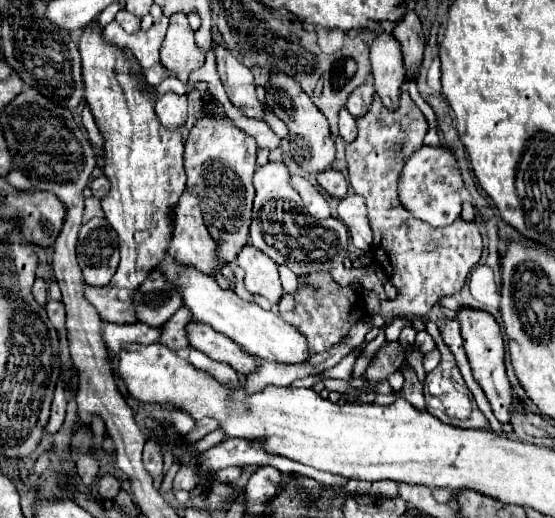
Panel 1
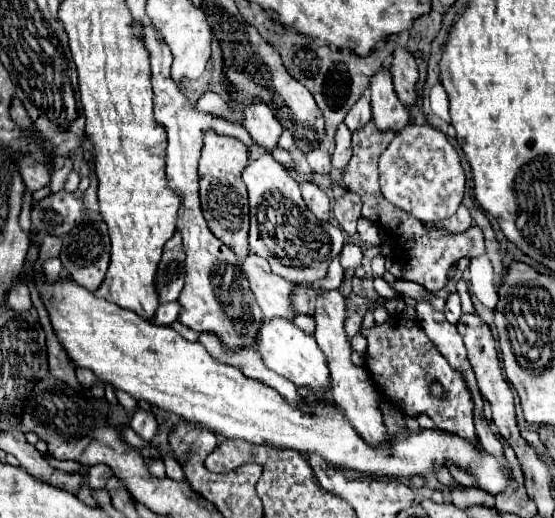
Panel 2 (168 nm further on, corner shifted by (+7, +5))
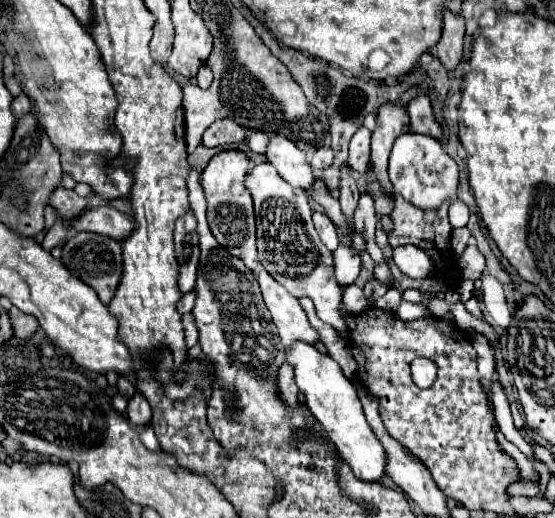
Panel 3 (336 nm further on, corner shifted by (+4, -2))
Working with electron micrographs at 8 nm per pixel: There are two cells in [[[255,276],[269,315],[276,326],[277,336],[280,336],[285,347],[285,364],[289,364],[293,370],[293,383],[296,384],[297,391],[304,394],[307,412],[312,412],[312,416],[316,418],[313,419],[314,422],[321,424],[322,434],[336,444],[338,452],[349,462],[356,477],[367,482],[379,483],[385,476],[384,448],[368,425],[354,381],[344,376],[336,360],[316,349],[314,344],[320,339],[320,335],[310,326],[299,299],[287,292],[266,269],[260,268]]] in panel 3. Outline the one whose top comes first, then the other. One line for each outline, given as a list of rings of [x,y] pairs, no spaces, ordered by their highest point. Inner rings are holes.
[[[260,268],[255,276],[283,346],[289,347],[298,340],[314,345],[320,335],[310,326],[299,299],[287,292],[266,269]]]
[[[303,340],[293,341],[292,345],[285,347],[285,364],[293,370],[293,383],[297,391],[304,394],[307,412],[312,412],[316,418],[314,422],[321,424],[322,434],[336,444],[338,452],[349,462],[356,477],[379,483],[385,476],[384,448],[368,425],[354,381],[348,380],[338,362],[330,357]]]

